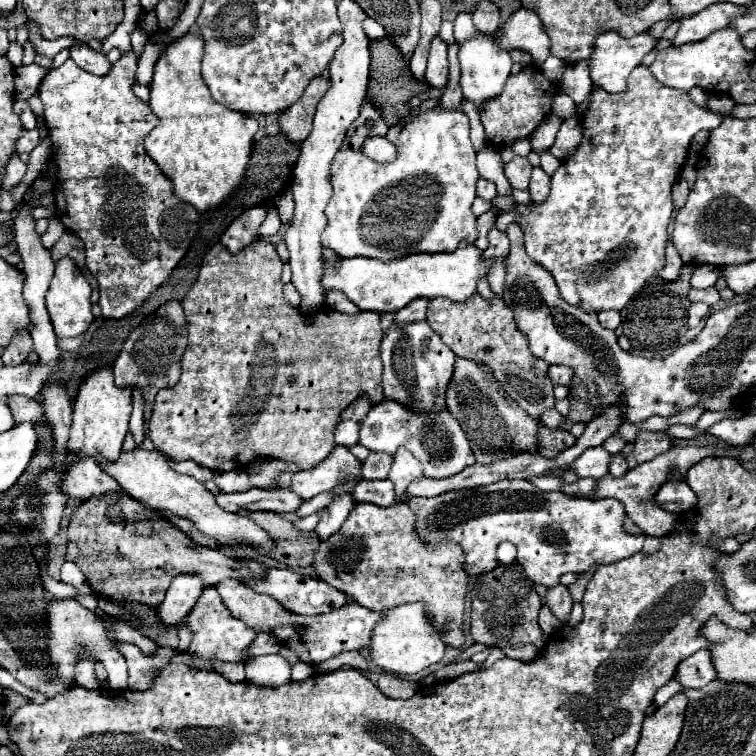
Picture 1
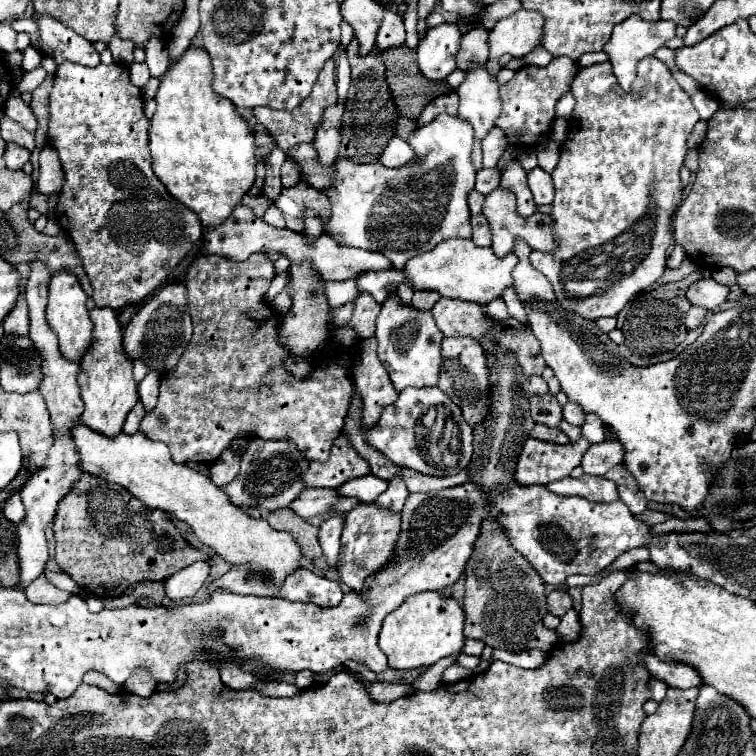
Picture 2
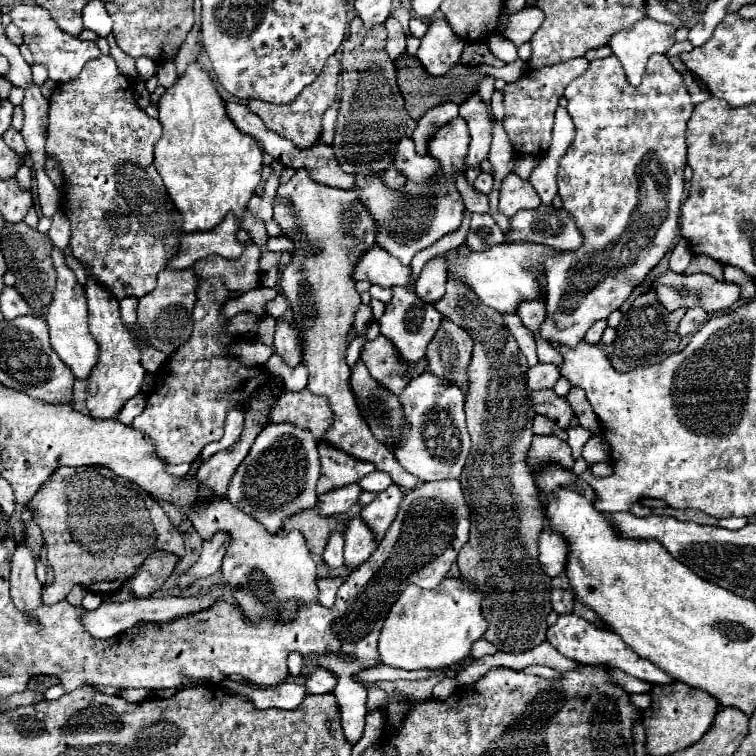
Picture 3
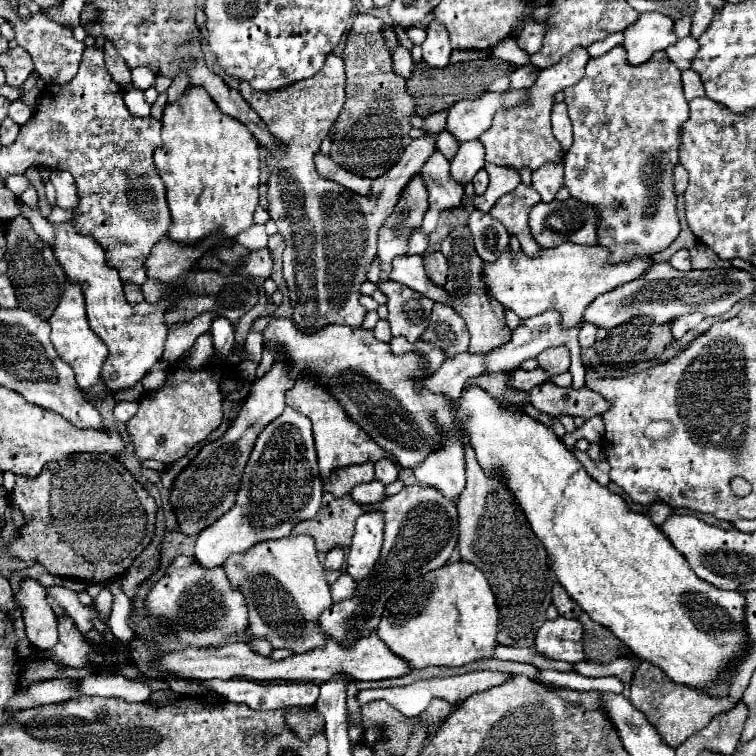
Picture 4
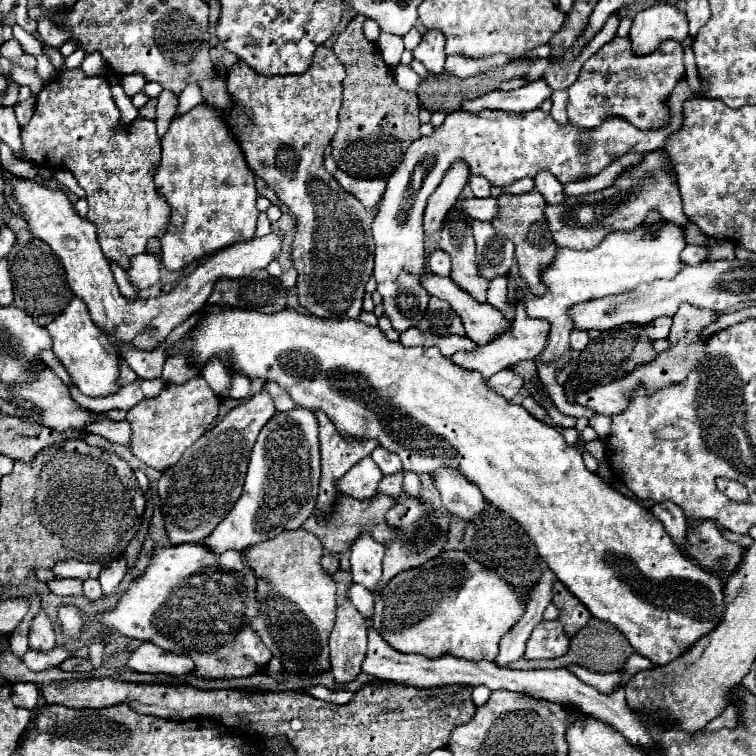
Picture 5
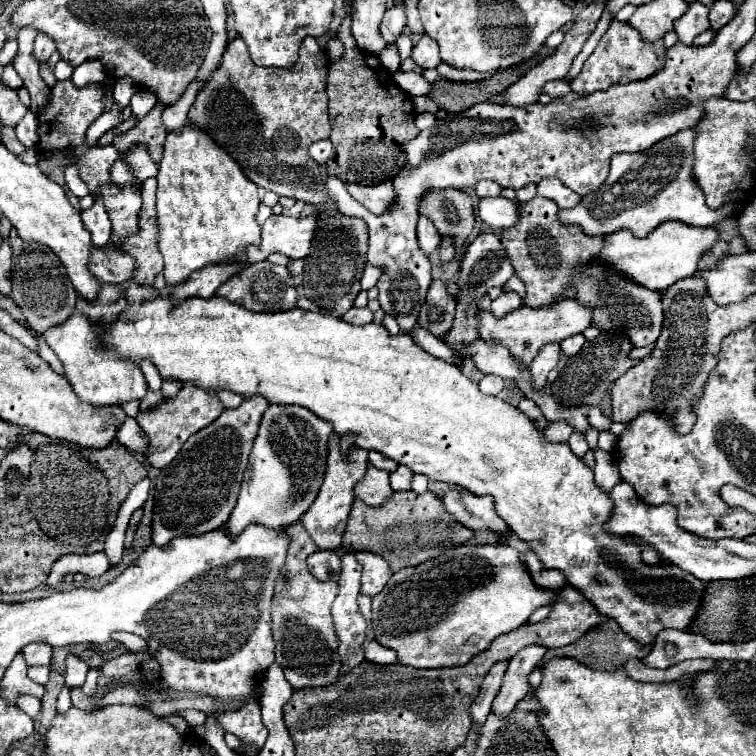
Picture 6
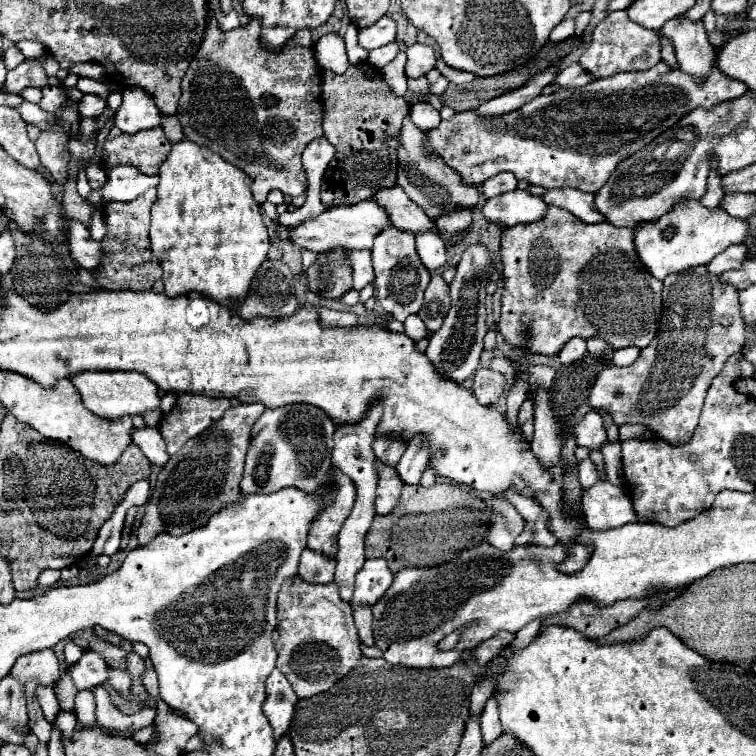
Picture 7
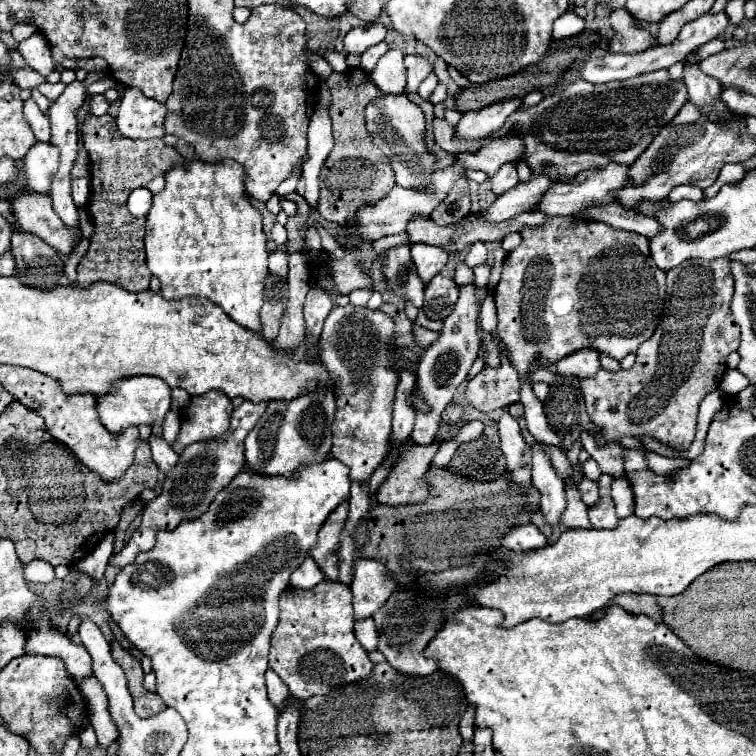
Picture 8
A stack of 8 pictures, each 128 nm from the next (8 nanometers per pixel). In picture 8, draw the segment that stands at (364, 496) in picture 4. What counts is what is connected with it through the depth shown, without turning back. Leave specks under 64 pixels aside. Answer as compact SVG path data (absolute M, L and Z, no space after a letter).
M462 286L460 288L460 298L454 306L454 312L444 320L444 328L440 332L440 338L426 350L422 360L418 362L416 374L418 374L418 390L420 398L428 404L428 410L416 410L416 422L412 430L414 444L430 444L436 438L438 422L444 412L444 408L450 404L454 390L466 380L466 374L472 366L472 362L478 356L478 346L480 346L480 336L478 336L478 302L474 296L474 286Z

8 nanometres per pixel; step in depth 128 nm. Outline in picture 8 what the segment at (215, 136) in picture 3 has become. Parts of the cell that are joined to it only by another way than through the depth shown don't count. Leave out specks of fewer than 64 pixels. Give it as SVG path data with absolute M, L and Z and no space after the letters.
M232 160L220 164L186 162L186 166L176 166L166 174L166 186L162 192L154 194L152 208L146 216L146 264L152 276L162 284L160 294L166 300L182 300L190 296L202 296L216 306L220 306L234 322L260 334L260 308L264 304L264 280L268 276L266 268L266 236L262 232L262 216L250 204L244 192L244 172Z

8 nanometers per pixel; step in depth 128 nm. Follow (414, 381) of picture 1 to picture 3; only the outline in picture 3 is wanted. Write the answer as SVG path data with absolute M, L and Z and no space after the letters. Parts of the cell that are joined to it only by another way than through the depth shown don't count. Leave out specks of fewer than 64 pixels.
M392 286L392 300L386 304L386 312L380 318L380 332L396 346L396 350L400 352L400 356L408 362L408 364L416 364L418 360L424 358L426 352L426 344L432 340L432 336L436 334L436 328L442 320L442 314L428 302L420 300L414 292L410 292L408 288L398 288Z

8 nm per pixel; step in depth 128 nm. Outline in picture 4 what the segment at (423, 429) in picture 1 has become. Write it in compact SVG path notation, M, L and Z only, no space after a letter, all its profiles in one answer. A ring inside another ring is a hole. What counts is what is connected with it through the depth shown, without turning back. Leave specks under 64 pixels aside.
M544 312L544 314L538 314L538 316L532 316L532 318L526 318L526 320L520 320L518 328L512 330L512 338L494 348L492 352L486 352L486 354L472 354L472 352L462 352L462 354L456 354L454 358L448 358L444 360L444 364L426 380L428 388L432 388L434 392L444 392L446 396L460 396L462 388L466 386L468 380L472 378L478 378L482 374L498 374L498 372L506 372L506 370L516 370L520 368L521 364L530 359L536 358L542 350L550 348L550 346L568 346L570 352L572 352L572 386L574 388L580 388L584 386L584 364L582 364L582 358L580 358L580 346L576 342L576 332L580 330L580 324L576 328L570 328L570 330L564 330L560 326L560 316L556 316L556 312ZM448 434L444 450L428 456L424 464L414 468L414 476L420 484L432 486L440 490L444 498L456 502L466 486L466 462L460 440Z

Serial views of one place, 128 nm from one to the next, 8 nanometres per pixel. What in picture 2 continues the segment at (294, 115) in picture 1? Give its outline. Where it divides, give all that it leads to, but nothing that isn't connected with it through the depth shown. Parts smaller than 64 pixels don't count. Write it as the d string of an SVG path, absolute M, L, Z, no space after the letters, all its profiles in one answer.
M326 62L322 72L320 72L320 78L316 80L314 84L314 92L304 98L300 102L300 106L294 110L294 112L288 112L288 110L268 110L268 108L254 108L254 116L256 120L278 140L278 146L282 150L290 150L302 142L312 142L314 136L316 136L316 128L318 124L322 122L322 116L324 116L324 110L328 106L334 106L336 104L336 74L334 74L334 64L332 62Z

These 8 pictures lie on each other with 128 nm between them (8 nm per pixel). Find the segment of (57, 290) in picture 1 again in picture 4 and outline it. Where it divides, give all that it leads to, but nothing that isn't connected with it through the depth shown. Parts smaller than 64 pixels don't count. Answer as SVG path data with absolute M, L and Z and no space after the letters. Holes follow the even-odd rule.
M20 202L20 214L24 216L24 218L28 218L30 220L30 224L32 224L32 228L36 230L36 234L44 240L44 242L48 242L50 246L54 244L54 226L38 212L38 208L36 210L32 210L32 208L28 208L28 206L24 206L22 202ZM74 284L66 286L64 296L62 296L56 312L50 318L50 326L52 326L52 344L56 346L56 352L60 352L60 358L72 366L78 386L82 390L88 390L88 388L96 386L98 382L102 382L100 372L102 372L102 364L106 362L108 350L106 350L104 342L88 326L84 296L78 286L74 286Z

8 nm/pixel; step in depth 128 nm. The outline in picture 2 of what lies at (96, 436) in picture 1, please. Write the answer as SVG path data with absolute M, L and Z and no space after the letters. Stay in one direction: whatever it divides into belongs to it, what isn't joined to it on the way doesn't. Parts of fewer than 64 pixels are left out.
M94 308L90 310L90 318L94 322L94 332L92 332L92 348L88 356L82 358L80 362L80 396L84 400L84 414L80 420L86 426L92 426L94 430L114 436L116 432L122 430L126 414L132 410L132 404L138 400L138 384L134 382L132 376L132 360L124 352L122 346L122 328L118 324L116 312L112 308Z

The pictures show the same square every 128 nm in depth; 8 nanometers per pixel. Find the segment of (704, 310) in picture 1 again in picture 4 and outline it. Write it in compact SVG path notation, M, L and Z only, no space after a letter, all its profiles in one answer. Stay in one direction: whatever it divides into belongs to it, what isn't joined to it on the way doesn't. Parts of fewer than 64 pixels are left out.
M686 314L686 316L680 316L672 322L672 336L674 338L682 338L686 332L690 332L693 328L696 328L700 322L702 322L702 314Z

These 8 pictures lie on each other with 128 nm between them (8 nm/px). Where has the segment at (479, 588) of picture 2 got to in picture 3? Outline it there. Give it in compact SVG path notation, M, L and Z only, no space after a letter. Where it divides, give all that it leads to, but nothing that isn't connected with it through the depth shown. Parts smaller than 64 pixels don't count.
M450 274L446 284L446 294L434 304L442 316L448 316L452 322L460 324L474 340L472 360L466 370L468 374L468 394L464 402L466 410L466 426L472 438L472 448L460 476L464 500L470 506L470 538L458 554L458 568L462 576L468 580L476 580L484 592L484 616L488 616L488 632L484 638L492 642L502 652L526 652L544 642L546 616L550 614L550 590L552 578L544 574L538 562L538 538L544 526L542 504L538 502L538 490L532 484L532 474L526 464L526 454L532 442L532 416L536 414L532 408L530 394L532 390L526 384L526 356L520 352L514 336L504 324L504 316L500 312L492 312L492 308L468 302L476 300L472 288L464 284L458 276Z

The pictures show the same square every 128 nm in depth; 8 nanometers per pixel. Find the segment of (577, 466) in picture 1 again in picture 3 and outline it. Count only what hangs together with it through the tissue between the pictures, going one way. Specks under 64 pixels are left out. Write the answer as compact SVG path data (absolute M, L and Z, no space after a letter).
M590 436L590 440L588 440L588 442L586 442L586 446L584 446L582 458L586 458L590 464L594 464L594 462L610 460L608 452L610 452L608 442L606 442L602 436Z

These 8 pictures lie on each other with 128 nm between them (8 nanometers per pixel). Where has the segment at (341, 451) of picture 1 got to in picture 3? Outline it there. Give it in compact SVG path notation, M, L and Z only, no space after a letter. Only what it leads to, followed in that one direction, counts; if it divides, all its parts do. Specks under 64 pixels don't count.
M318 444L318 452L321 464L321 476L316 486L318 494L326 494L346 484L360 482L364 476L376 470L374 464L344 456L344 452L336 452L336 448L324 448L324 444Z

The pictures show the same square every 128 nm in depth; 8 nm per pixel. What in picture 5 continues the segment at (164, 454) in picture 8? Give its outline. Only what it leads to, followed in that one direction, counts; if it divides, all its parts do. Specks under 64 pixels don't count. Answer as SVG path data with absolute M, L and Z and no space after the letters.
M100 416L96 422L88 424L88 432L90 434L100 434L102 438L116 442L116 444L130 444L130 436L132 436L132 428L128 424L128 420L120 420L120 422L112 422L110 418Z

